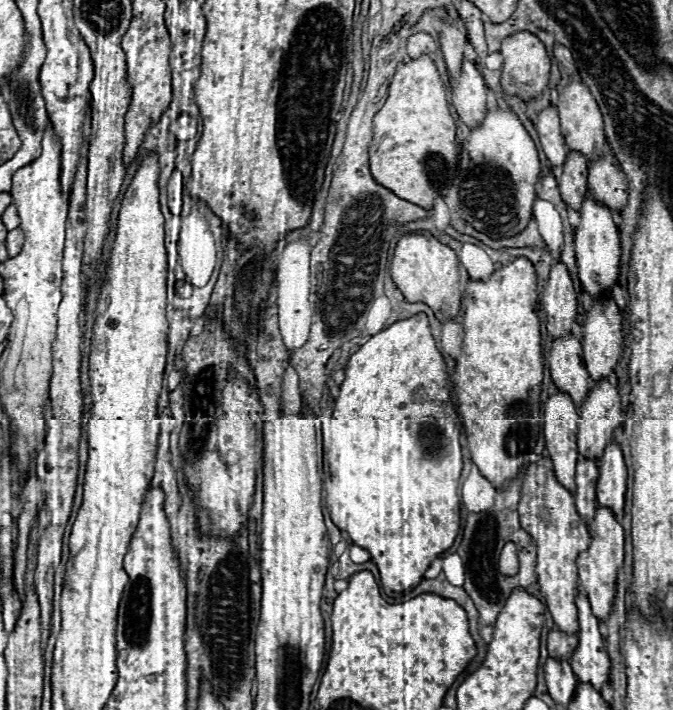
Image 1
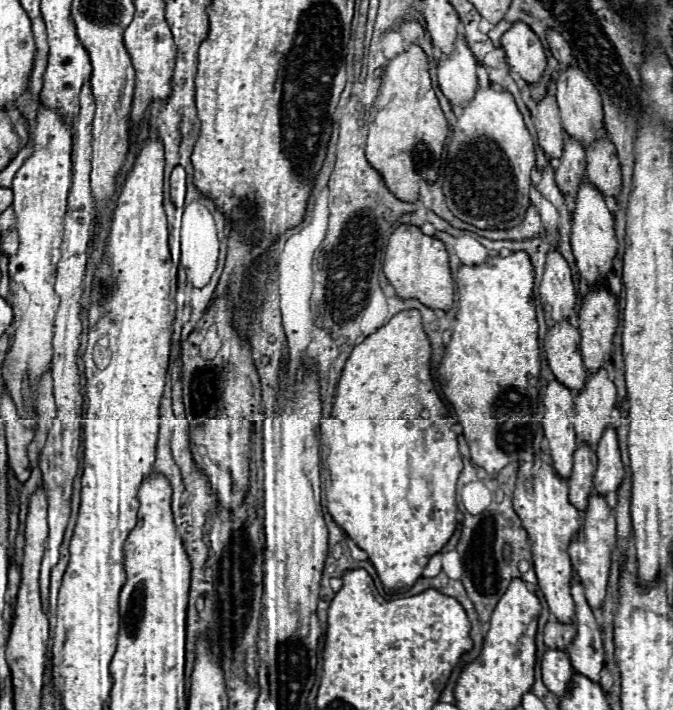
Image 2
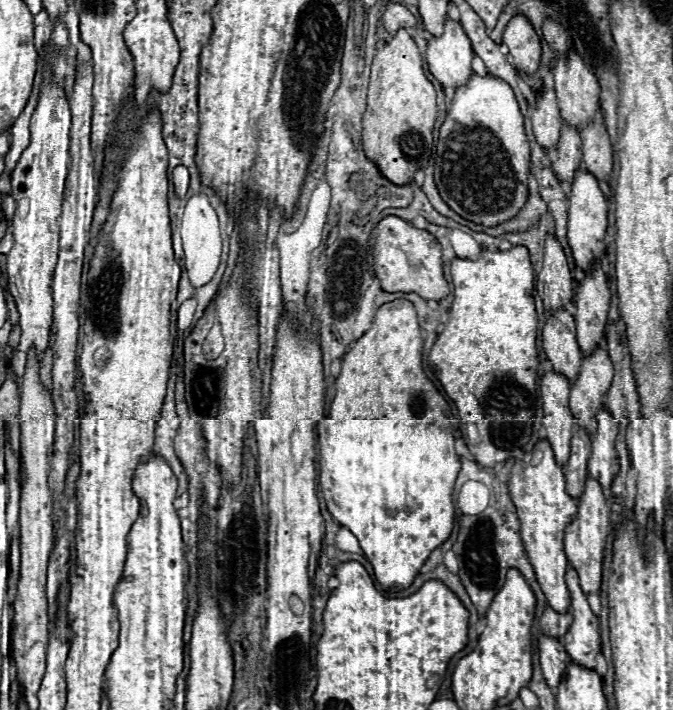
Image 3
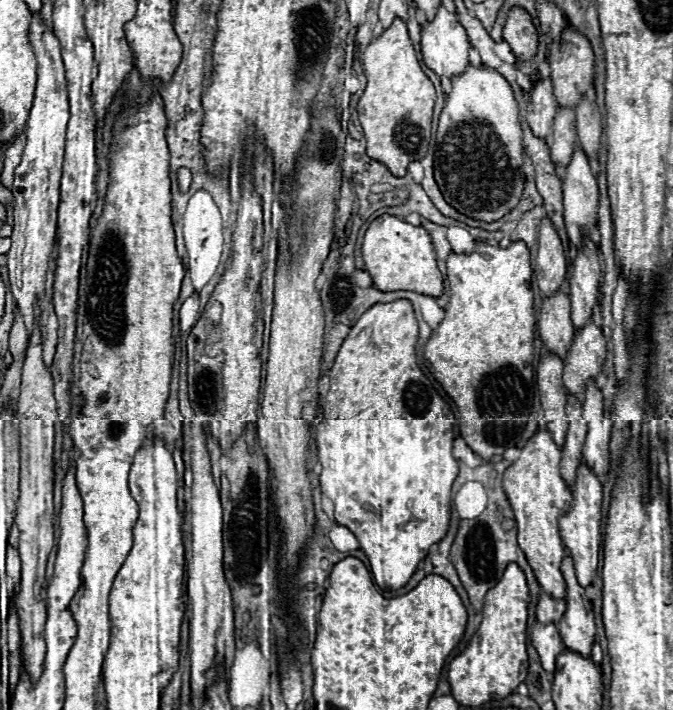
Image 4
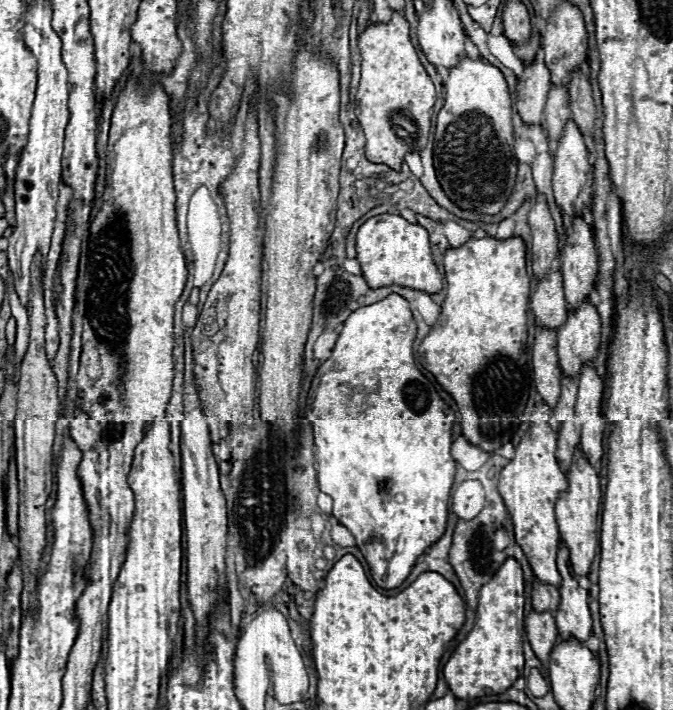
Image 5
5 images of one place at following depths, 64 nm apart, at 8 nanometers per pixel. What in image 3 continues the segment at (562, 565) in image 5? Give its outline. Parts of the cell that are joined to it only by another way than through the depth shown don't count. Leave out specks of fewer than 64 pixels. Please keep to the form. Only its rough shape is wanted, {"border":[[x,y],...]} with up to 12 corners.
{"border":[[572,564],[566,568],[572,622],[564,636],[570,658],[596,666],[598,618]]}

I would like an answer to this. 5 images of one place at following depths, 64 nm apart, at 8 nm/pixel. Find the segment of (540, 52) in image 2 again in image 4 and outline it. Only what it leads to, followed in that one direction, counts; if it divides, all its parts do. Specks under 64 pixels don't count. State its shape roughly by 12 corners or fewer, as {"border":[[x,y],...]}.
{"border":[[510,8],[504,40],[520,60],[536,54],[538,34],[524,8]]}

